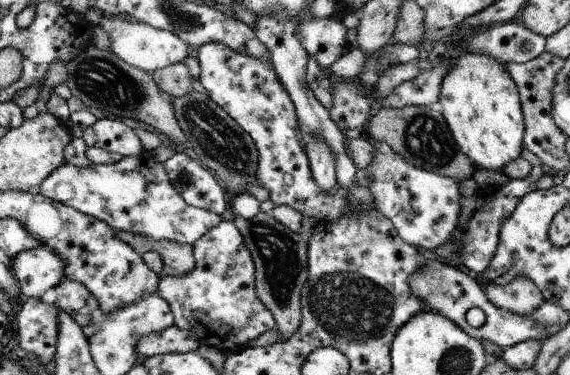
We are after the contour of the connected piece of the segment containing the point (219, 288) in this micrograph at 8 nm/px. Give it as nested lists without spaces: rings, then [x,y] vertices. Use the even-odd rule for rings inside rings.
[[[223,220],[201,236],[192,247],[195,258],[192,272],[176,278],[165,276],[160,279],[157,286],[157,293],[169,304],[175,318],[175,325],[179,329],[189,332],[200,346],[216,348],[226,356],[239,352],[261,334],[275,329],[276,323],[272,313],[258,298],[253,258],[234,221]]]

